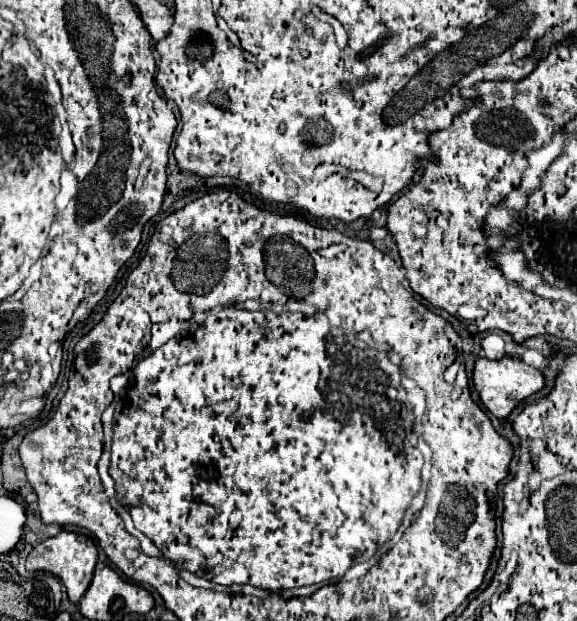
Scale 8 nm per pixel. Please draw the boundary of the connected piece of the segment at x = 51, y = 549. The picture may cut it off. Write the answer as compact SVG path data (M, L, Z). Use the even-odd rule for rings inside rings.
M61 532L61 534L53 536L53 538L47 538L45 542L37 544L31 550L31 554L27 556L25 568L31 570L31 572L45 570L45 572L51 572L57 578L61 578L61 582L67 588L69 600L73 604L77 604L81 600L81 596L87 592L89 584L91 584L95 564L97 564L97 546L95 546L95 542L91 538L81 536L81 534L73 534L73 532Z

